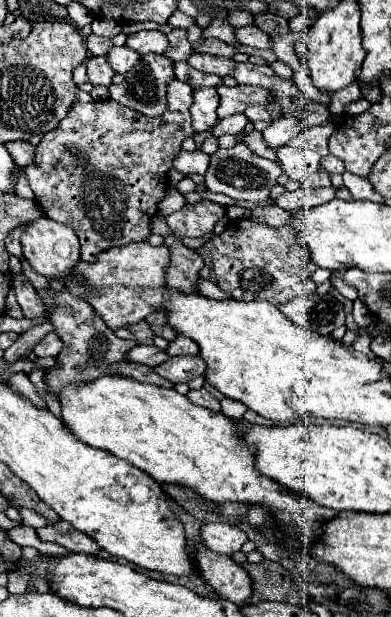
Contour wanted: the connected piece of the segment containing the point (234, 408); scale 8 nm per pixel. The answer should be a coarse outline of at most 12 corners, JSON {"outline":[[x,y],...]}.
{"outline":[[222,399],[222,413],[230,419],[242,419],[246,405]]}

